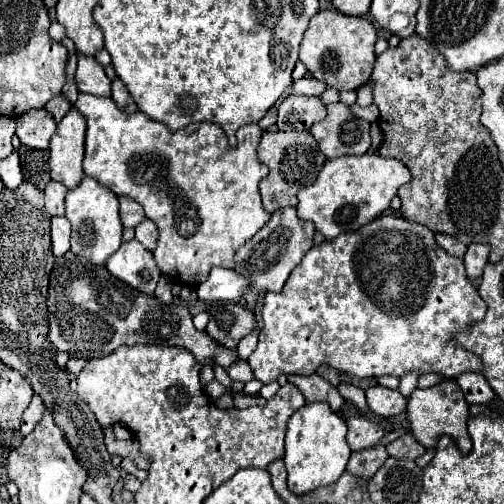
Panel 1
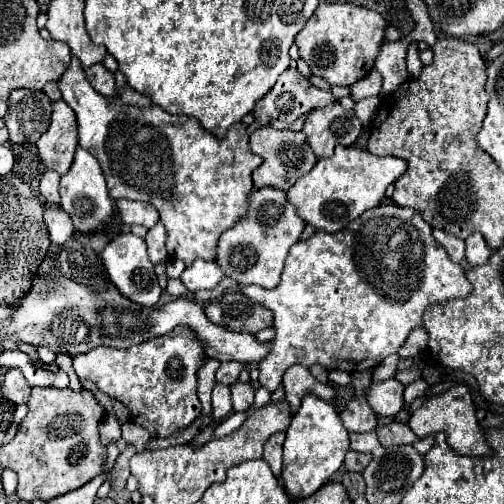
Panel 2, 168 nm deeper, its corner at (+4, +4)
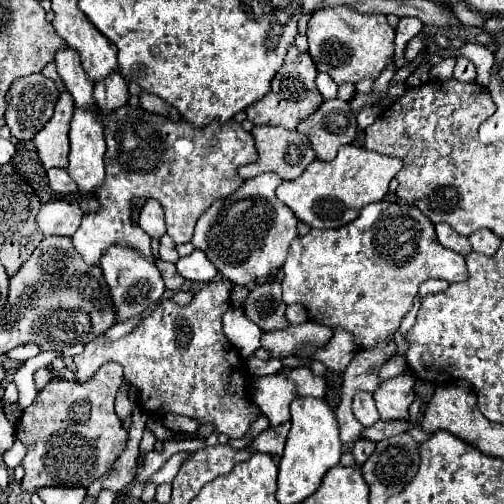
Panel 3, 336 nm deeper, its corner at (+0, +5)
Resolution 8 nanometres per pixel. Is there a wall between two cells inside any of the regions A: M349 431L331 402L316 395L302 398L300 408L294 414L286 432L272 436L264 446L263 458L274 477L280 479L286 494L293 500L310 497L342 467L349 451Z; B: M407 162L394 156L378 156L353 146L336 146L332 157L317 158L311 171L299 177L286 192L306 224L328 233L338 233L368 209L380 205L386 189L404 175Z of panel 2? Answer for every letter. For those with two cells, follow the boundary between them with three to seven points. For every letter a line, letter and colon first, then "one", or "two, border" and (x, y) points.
A: two, border (285, 432), (282, 443), (280, 478)
B: one

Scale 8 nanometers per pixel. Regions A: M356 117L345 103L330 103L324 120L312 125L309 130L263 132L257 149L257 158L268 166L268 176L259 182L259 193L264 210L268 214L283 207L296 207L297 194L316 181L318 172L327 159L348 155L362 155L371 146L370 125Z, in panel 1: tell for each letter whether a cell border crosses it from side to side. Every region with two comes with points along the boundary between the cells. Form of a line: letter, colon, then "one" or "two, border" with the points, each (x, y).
A: two, border (309, 130), (317, 142), (319, 150), (327, 158)

